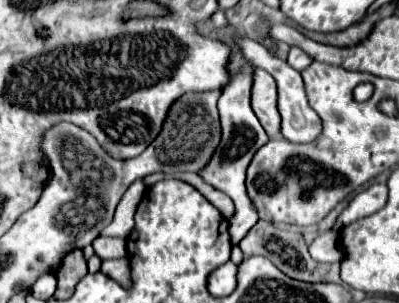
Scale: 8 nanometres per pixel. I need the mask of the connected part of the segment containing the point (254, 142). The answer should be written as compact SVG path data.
M241 68L237 72L237 76L233 76L233 80L229 82L229 86L225 86L221 90L221 98L219 98L219 114L221 114L221 126L223 126L223 140L217 148L217 152L213 154L211 162L205 166L203 172L199 172L199 176L215 186L217 190L225 192L227 196L231 196L231 200L235 202L235 214L229 220L229 234L231 234L231 242L239 242L259 220L257 212L251 206L251 200L245 192L245 172L247 166L251 162L251 158L255 156L255 152L267 144L267 134L263 130L263 126L259 124L257 116L251 110L249 104L249 90L251 90L251 68Z

